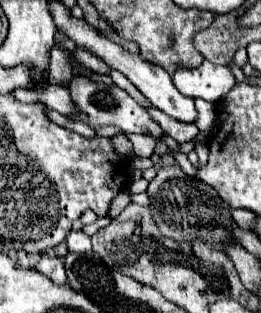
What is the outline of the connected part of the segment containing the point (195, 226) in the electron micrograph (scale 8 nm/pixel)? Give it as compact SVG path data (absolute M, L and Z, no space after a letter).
M151 156L153 166L157 168L157 176L149 182L147 194L149 194L149 208L153 212L153 220L159 228L159 232L167 238L173 238L175 242L193 242L193 240L203 240L205 244L211 244L211 248L227 250L229 244L241 244L231 230L233 216L231 208L215 190L207 184L203 184L197 176L189 176L181 170L179 164L171 166L161 166L159 156Z

